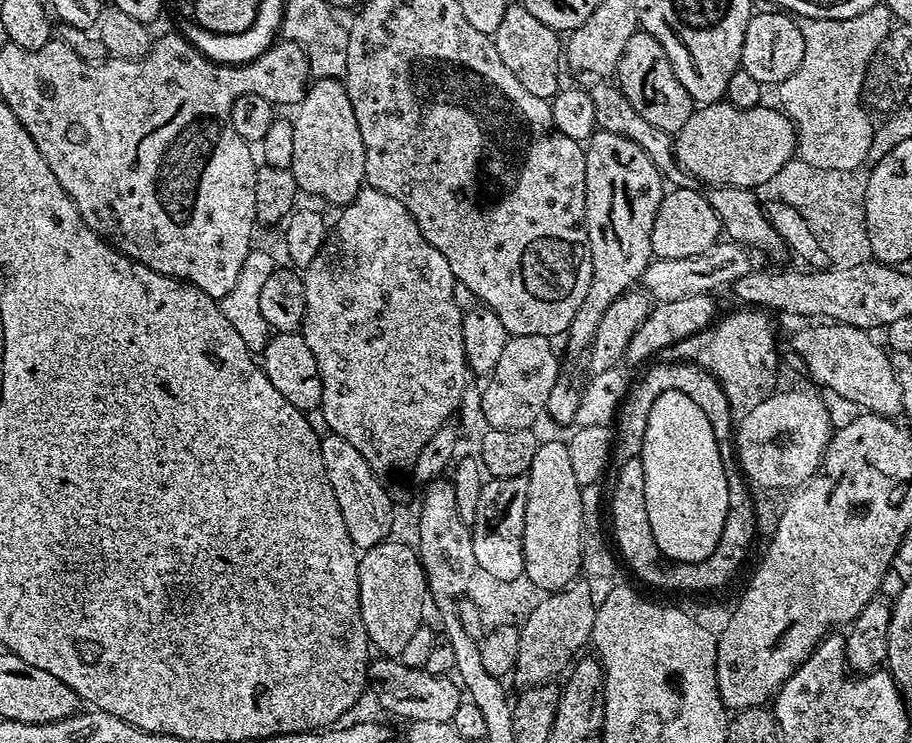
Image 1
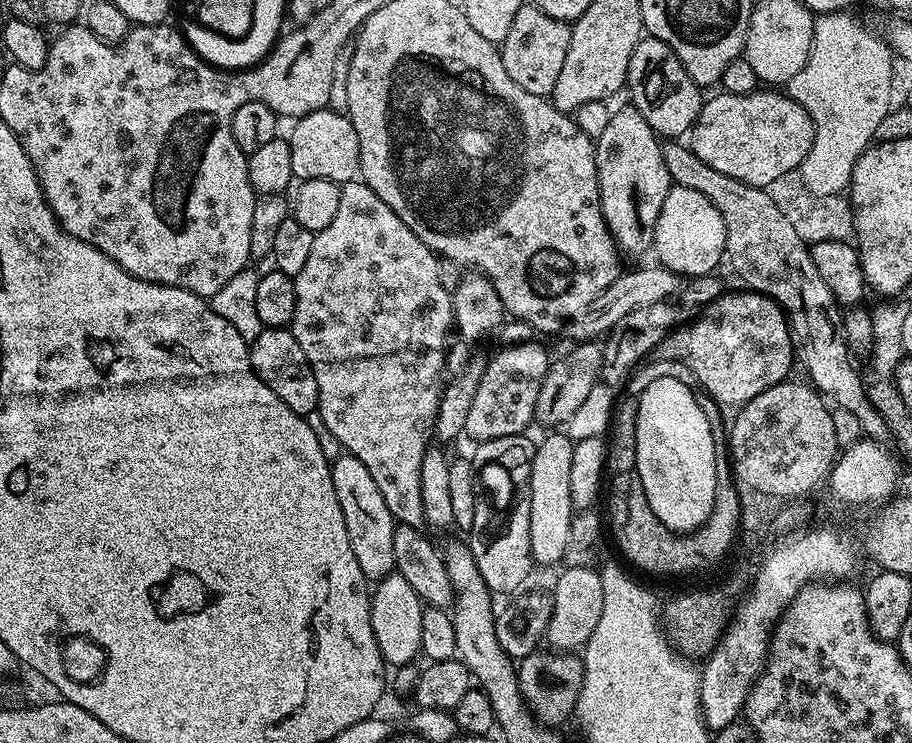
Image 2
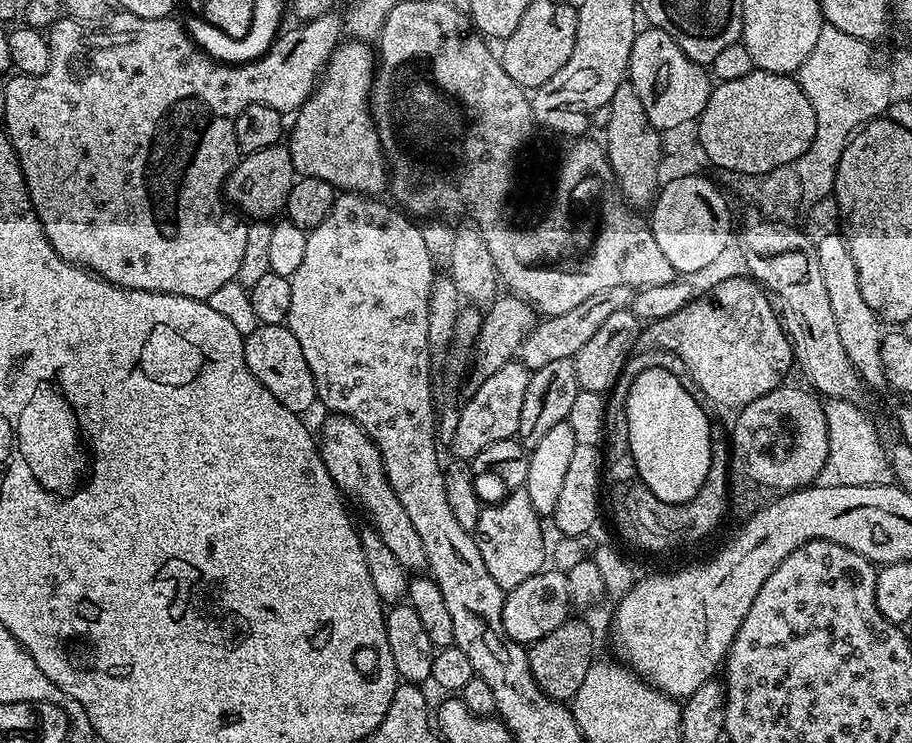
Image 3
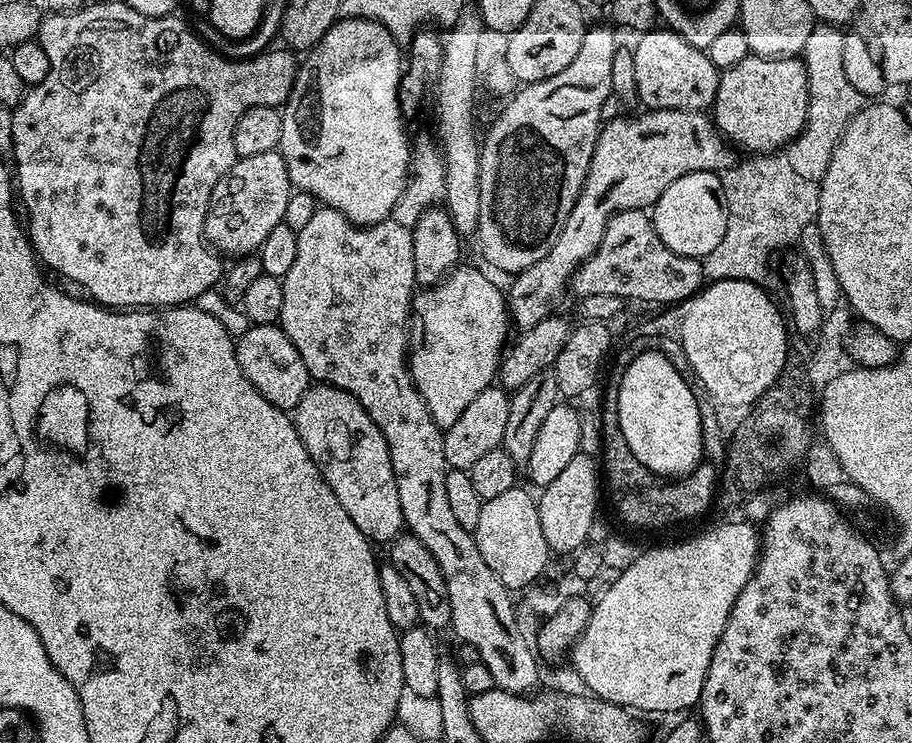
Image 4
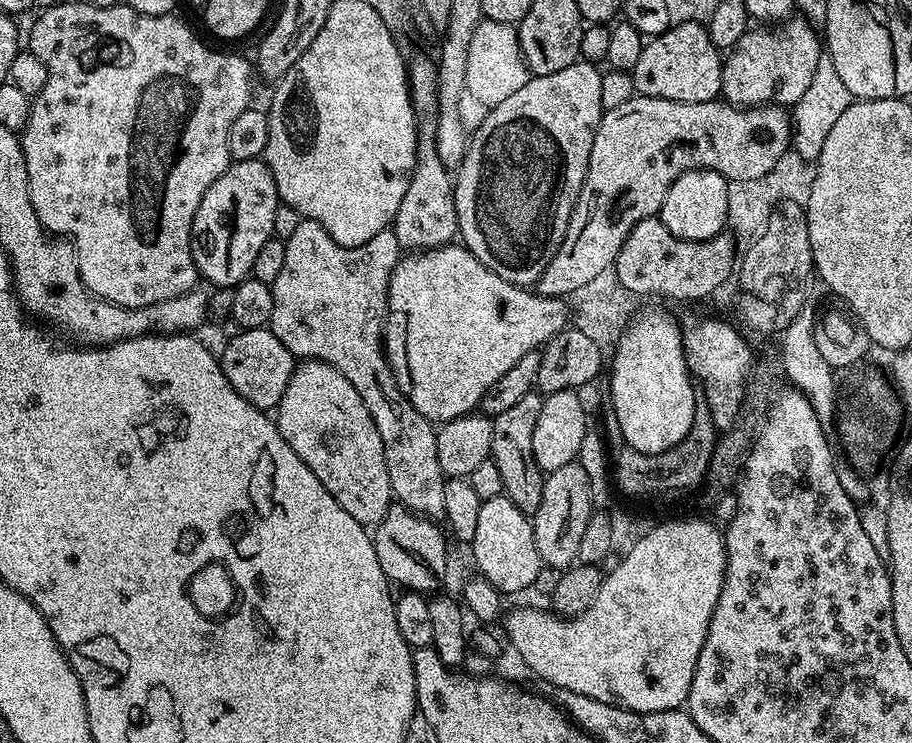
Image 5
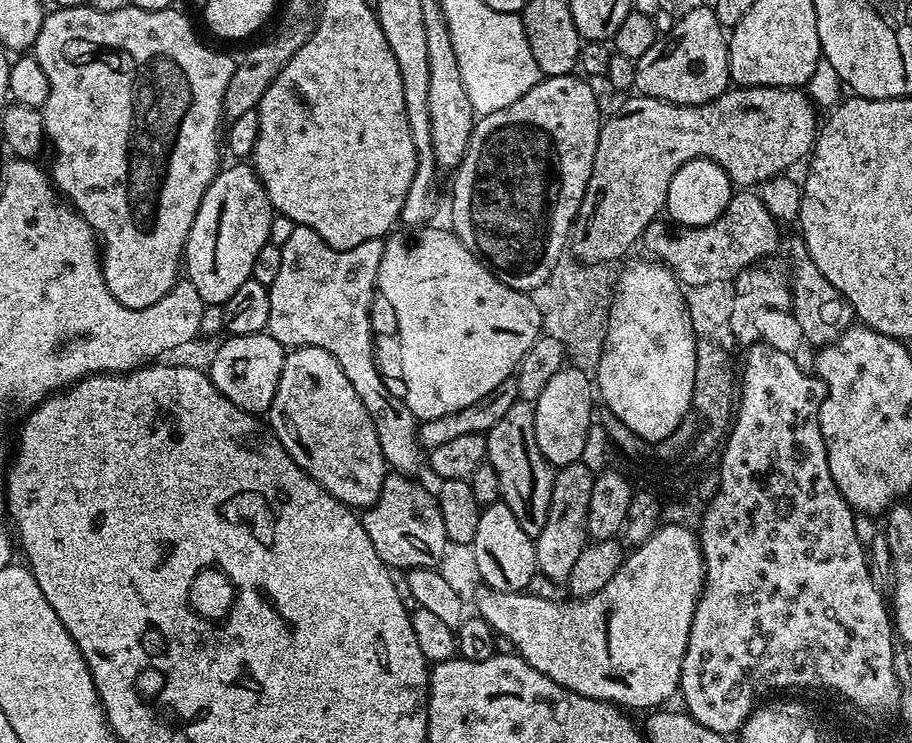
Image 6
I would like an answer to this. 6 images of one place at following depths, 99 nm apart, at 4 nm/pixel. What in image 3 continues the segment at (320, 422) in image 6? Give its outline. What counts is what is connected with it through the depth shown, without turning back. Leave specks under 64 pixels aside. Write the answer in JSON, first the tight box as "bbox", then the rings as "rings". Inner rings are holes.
{"bbox":[318,414,427,569],"rings":[[[328,414],[325,417],[320,432],[318,428],[318,447],[322,462],[336,487],[353,505],[360,504],[361,510],[368,515],[367,523],[376,531],[378,538],[386,542],[386,547],[404,568],[427,569],[426,546],[422,546],[422,538],[418,538],[414,522],[410,522],[406,510],[402,510],[402,502],[398,502],[398,494],[394,494],[386,478],[382,454],[376,443],[349,416]]]}

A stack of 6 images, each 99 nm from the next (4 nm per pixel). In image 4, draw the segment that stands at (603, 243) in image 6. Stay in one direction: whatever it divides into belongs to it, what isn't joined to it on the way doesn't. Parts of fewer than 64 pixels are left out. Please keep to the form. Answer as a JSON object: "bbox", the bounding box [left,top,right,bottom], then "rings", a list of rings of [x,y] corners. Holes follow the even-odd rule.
{"bbox":[506,108,734,330],"rings":[[[650,108],[640,110],[637,116],[621,114],[607,121],[601,127],[600,137],[594,146],[594,158],[588,167],[588,173],[584,179],[582,190],[576,199],[576,205],[570,210],[566,218],[566,226],[562,226],[562,234],[554,246],[550,246],[550,254],[542,258],[542,262],[534,262],[526,270],[515,273],[511,277],[512,285],[506,288],[506,299],[508,301],[508,314],[513,325],[523,330],[538,326],[547,316],[553,315],[564,295],[569,295],[572,277],[598,250],[598,246],[604,237],[604,228],[608,221],[617,212],[626,210],[651,209],[657,198],[678,178],[682,178],[691,172],[720,172],[731,167],[734,163],[733,145],[724,139],[724,135],[717,130],[711,115],[703,111],[674,110],[673,108]]]}

